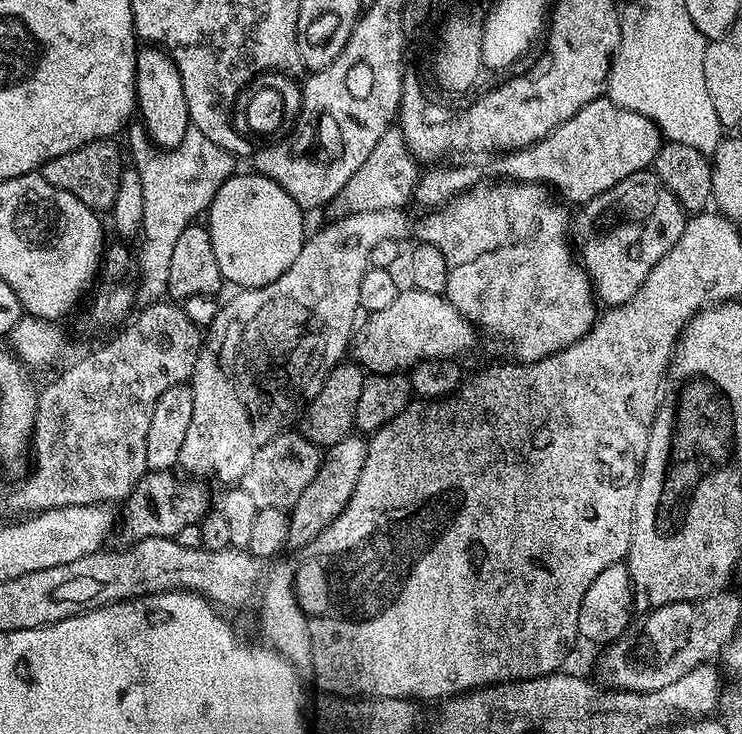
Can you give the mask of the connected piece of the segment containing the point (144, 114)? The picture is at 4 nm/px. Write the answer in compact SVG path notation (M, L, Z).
M144 46L136 53L136 106L139 123L148 131L148 139L153 145L169 150L177 147L183 135L190 127L186 94L182 94L182 78L178 74L176 63L168 57L168 53L159 46Z

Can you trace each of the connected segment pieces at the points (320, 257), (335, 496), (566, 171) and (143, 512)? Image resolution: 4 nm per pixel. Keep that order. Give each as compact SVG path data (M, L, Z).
M396 208L372 210L369 213L350 213L333 219L333 224L326 225L321 232L316 232L313 236L311 233L305 239L298 258L294 258L290 270L286 270L286 274L282 274L282 278L274 278L274 282L270 282L261 288L245 288L237 291L235 293L237 296L230 297L225 304L223 301L217 307L216 316L213 318L212 323L207 325L206 335L203 337L200 353L198 354L198 362L194 366L190 381L193 409L190 410L190 430L186 430L186 438L182 441L182 454L179 462L179 467L181 469L185 468L192 475L189 477L204 478L200 476L213 476L214 479L221 480L221 485L239 485L240 479L243 478L247 467L250 466L251 459L254 458L254 454L258 454L258 450L262 450L262 446L266 446L266 442L270 442L275 436L285 431L291 425L288 423L295 416L297 419L303 413L305 407L318 394L318 390L322 390L322 382L326 382L329 370L341 363L349 351L354 325L358 320L356 312L359 313L361 311L361 306L358 302L358 286L360 285L362 274L369 267L370 250L374 250L375 243L382 242L382 238L403 241L405 239L404 236L411 234L412 224L408 221L406 213L408 212L404 208Z
M360 434L346 435L337 444L327 445L318 466L318 474L310 478L310 486L302 490L298 502L294 502L288 512L289 549L295 550L314 542L314 538L318 538L318 534L322 534L322 530L330 526L330 522L334 522L334 518L338 518L342 510L346 510L346 502L350 502L350 494L354 494L354 486L358 486L358 474L362 472L367 449L368 440Z
M601 98L582 106L574 118L562 122L546 138L516 152L503 153L497 159L495 175L551 186L569 205L579 206L630 178L630 174L645 171L655 161L661 143L660 129L653 120Z
M147 471L143 478L134 486L134 490L123 501L124 516L122 512L122 523L118 528L121 541L135 542L145 540L151 536L170 536L175 538L178 530L187 524L195 524L205 512L209 511L208 492L203 488L203 483L188 482L183 484L180 480L172 477L171 471L154 472Z

